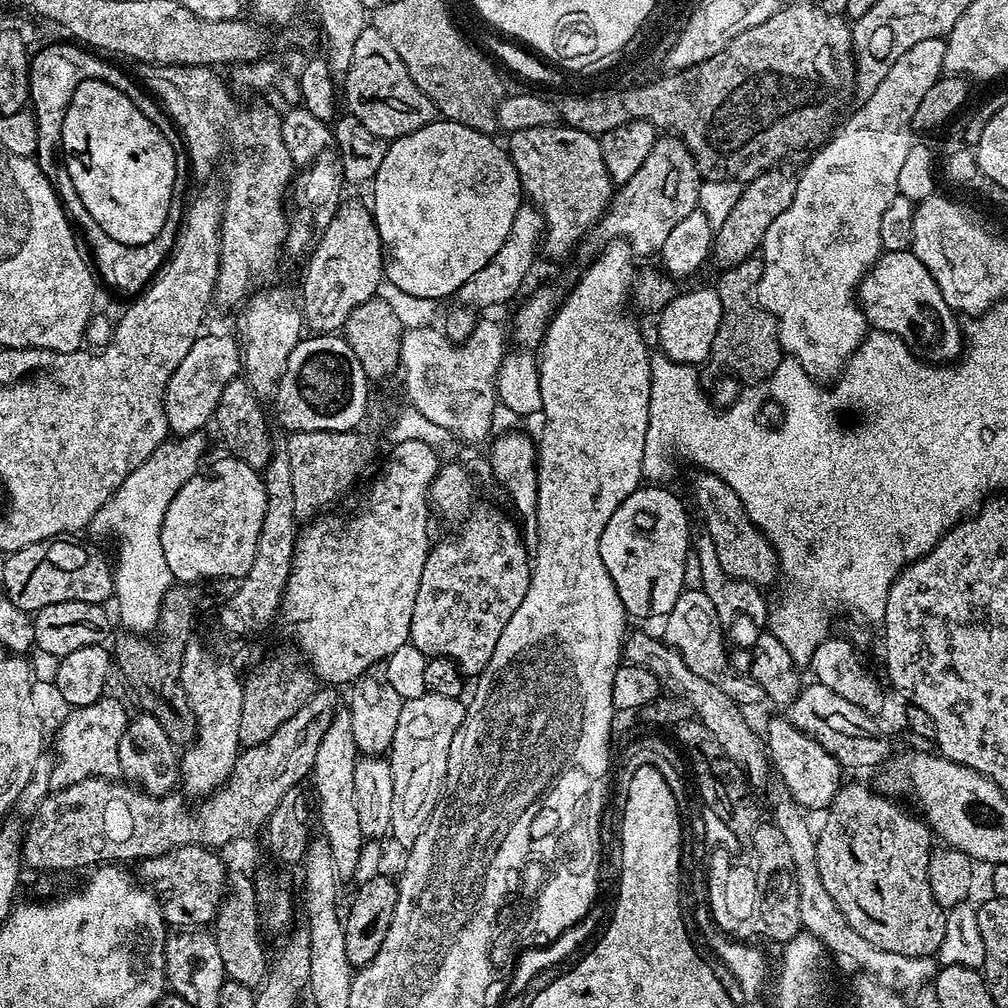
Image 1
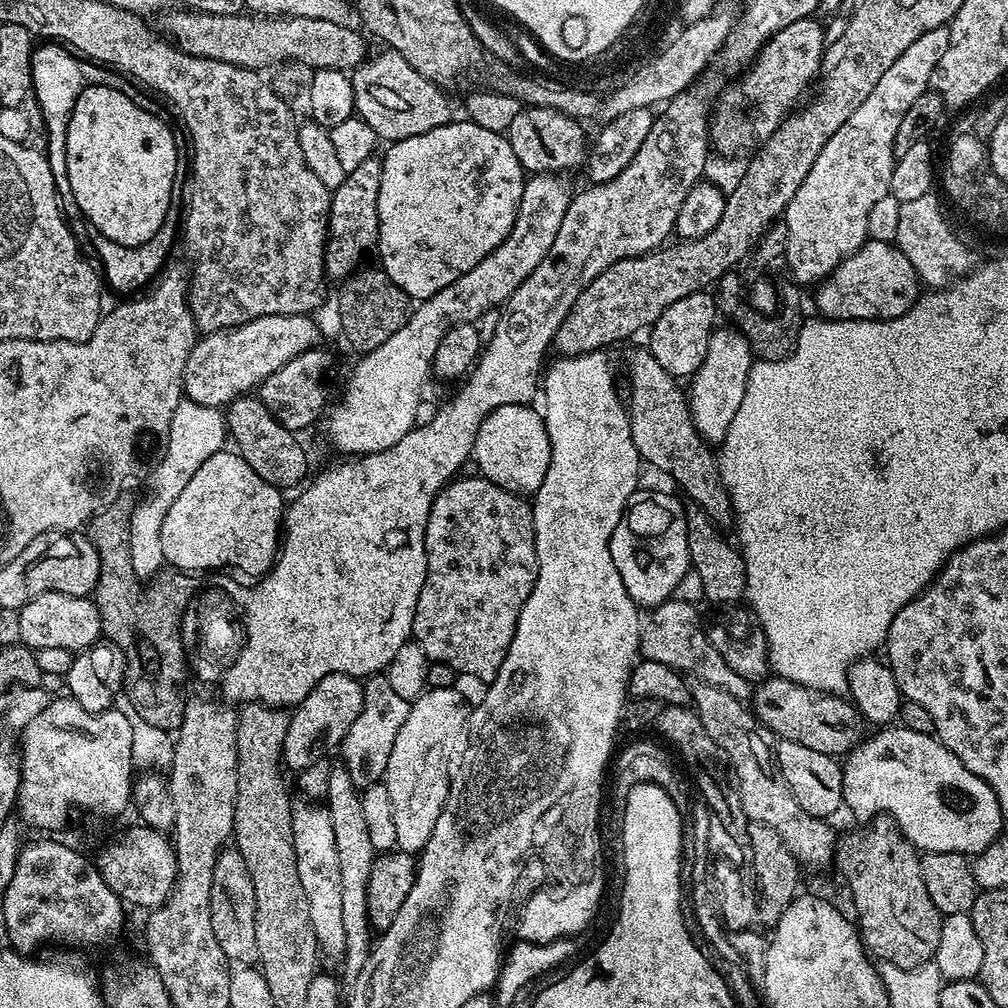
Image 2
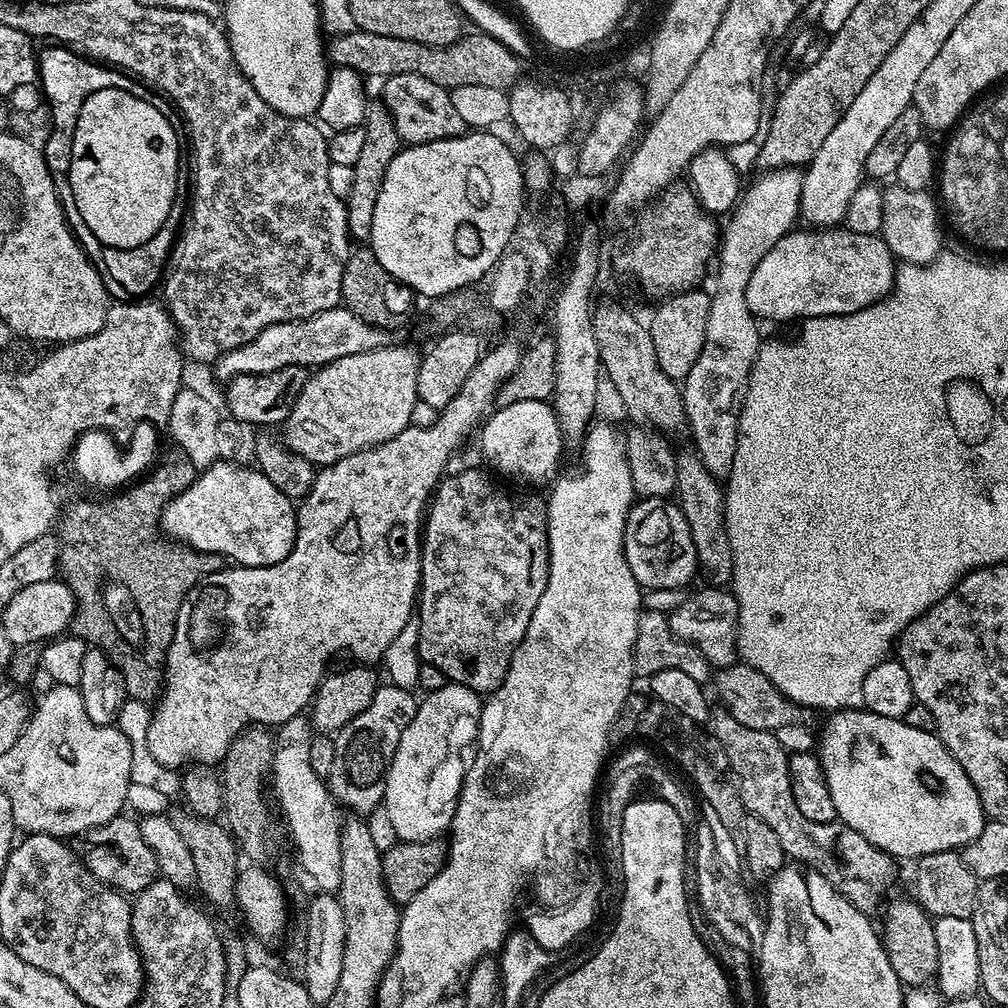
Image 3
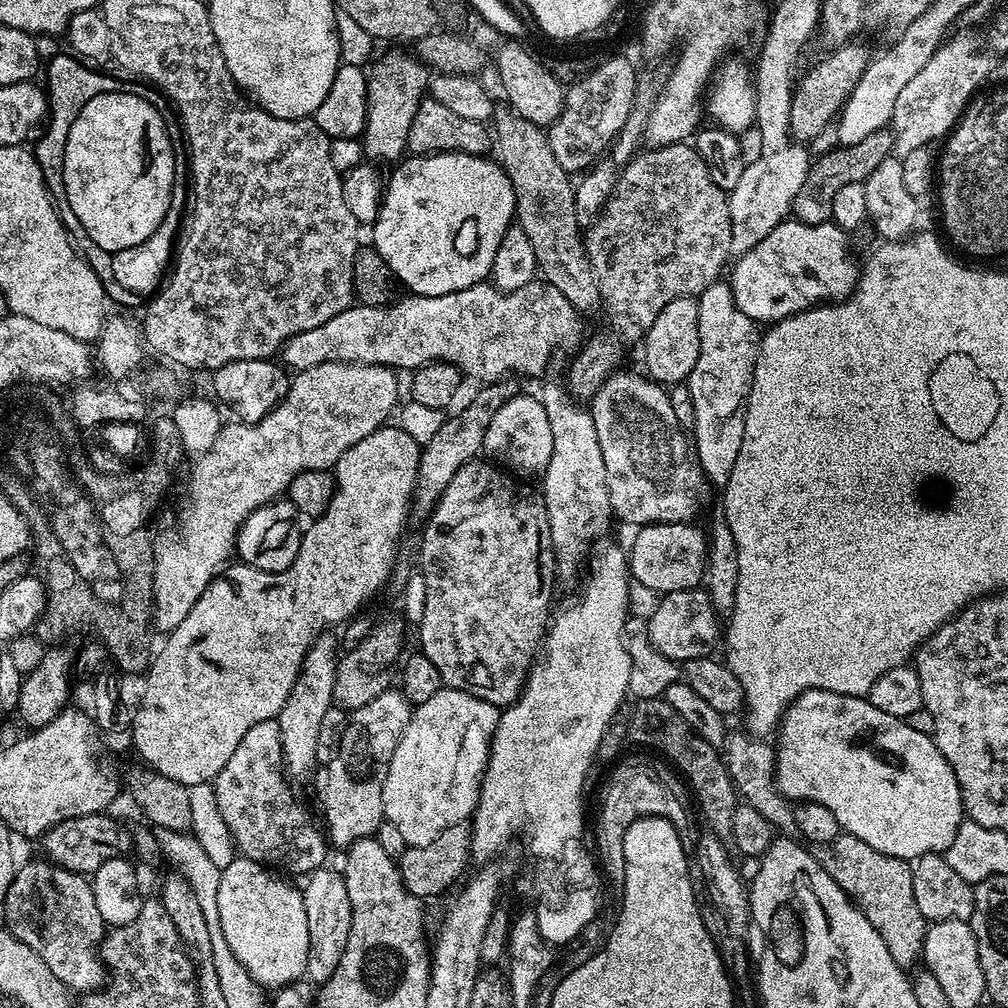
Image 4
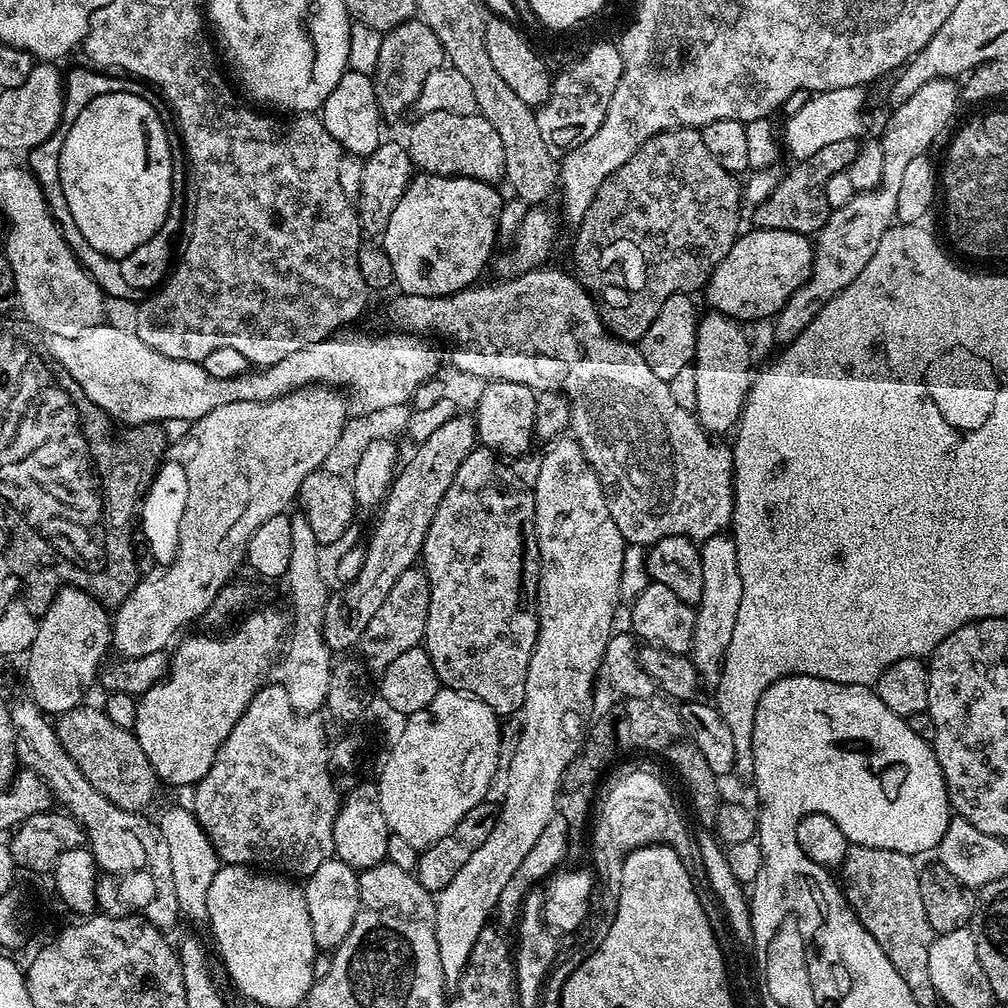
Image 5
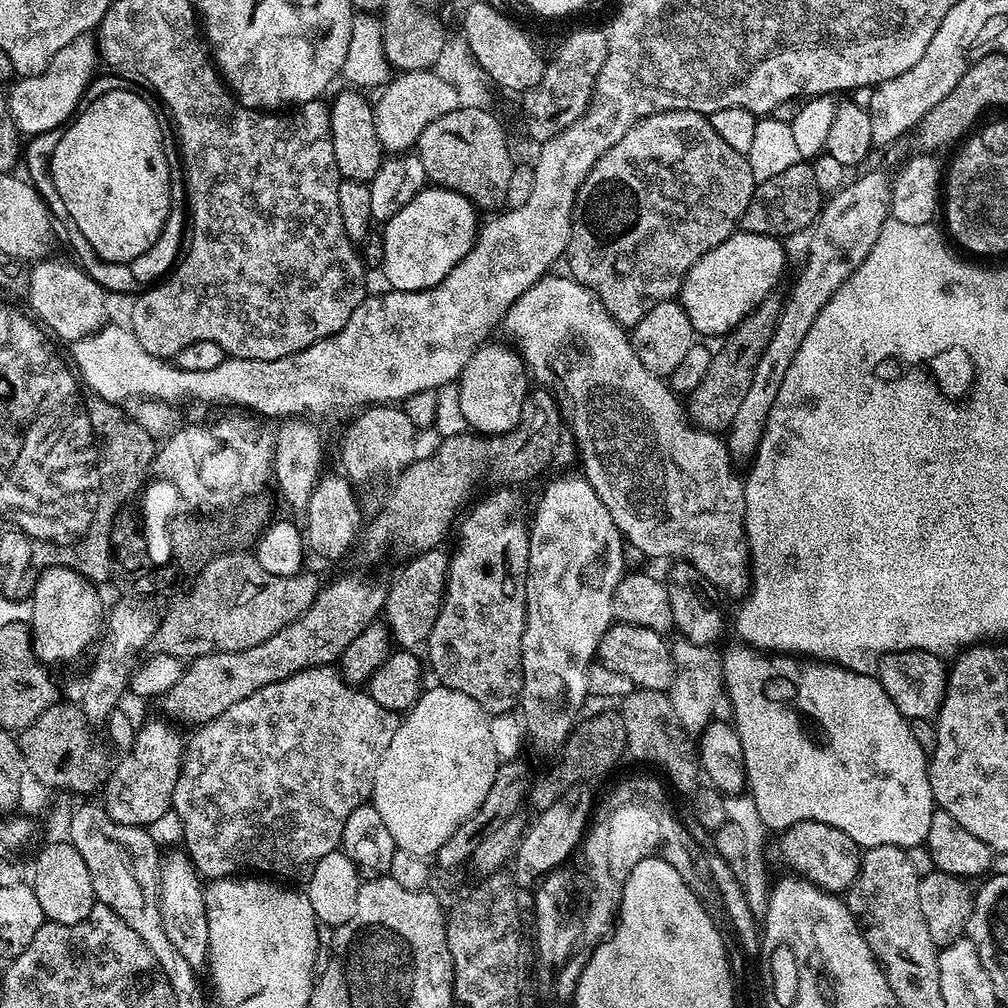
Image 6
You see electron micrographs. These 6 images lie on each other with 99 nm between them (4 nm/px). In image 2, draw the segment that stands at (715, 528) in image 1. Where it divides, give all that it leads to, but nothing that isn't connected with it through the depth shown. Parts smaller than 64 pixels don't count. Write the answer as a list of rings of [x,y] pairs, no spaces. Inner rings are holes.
[[[640,346],[637,352],[628,356],[628,392],[626,388],[626,403],[628,405],[628,417],[632,427],[632,441],[638,450],[641,461],[645,465],[653,464],[660,472],[665,472],[691,503],[697,504],[703,512],[712,519],[717,526],[731,525],[734,520],[732,511],[732,499],[724,488],[724,479],[720,477],[720,465],[715,451],[706,443],[692,420],[692,412],[689,408],[689,397],[679,388],[677,377],[671,376],[662,366],[658,366],[658,358],[648,351],[647,347]]]

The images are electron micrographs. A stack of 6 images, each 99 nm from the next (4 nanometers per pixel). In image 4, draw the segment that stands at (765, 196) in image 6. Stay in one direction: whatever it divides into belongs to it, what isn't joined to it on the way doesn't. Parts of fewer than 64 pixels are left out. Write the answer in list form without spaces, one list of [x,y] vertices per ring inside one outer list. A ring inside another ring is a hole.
[[[886,127],[874,130],[874,134],[862,138],[862,142],[836,146],[832,151],[817,155],[811,161],[808,177],[793,200],[791,215],[803,224],[829,223],[834,210],[834,194],[838,194],[842,186],[850,186],[850,182],[863,184],[866,178],[870,178],[870,174],[874,174],[879,163],[893,155],[893,152],[892,130],[891,127]]]

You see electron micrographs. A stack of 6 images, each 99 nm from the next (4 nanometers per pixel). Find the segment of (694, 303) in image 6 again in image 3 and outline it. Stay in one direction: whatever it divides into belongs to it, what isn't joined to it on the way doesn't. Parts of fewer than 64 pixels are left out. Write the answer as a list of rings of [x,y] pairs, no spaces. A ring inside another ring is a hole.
[[[846,226],[798,231],[788,231],[762,258],[750,277],[746,287],[746,306],[761,321],[797,319],[796,321],[803,322],[809,316],[854,314],[866,306],[877,304],[892,289],[898,261],[886,246],[883,236],[854,234]]]

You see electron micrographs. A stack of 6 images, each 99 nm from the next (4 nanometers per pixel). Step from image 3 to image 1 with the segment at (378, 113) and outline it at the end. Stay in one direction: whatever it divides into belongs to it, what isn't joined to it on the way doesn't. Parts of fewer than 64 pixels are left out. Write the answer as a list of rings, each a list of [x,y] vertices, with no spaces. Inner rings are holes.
[[[341,199],[335,205],[332,217],[324,228],[324,233],[317,235],[314,247],[311,249],[312,257],[308,260],[308,269],[304,272],[304,304],[302,300],[302,316],[309,329],[319,330],[324,334],[332,334],[343,329],[350,312],[356,306],[361,306],[368,299],[380,292],[380,283],[385,283],[384,274],[384,248],[380,244],[380,235],[376,219],[372,216],[371,207],[360,200]]]

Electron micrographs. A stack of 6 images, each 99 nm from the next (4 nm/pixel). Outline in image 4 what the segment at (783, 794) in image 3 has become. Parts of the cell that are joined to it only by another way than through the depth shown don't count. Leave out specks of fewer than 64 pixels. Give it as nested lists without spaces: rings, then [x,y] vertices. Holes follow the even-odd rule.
[[[747,730],[733,731],[724,741],[722,755],[724,763],[728,766],[728,773],[734,782],[739,799],[745,804],[754,806],[766,822],[772,824],[773,829],[788,834],[795,829],[796,818],[793,805],[781,796],[776,785],[776,749],[767,739],[751,736]],[[769,743],[769,744],[768,744]],[[789,831],[789,832],[788,832]],[[841,834],[833,838],[829,844],[821,844],[815,849],[816,861],[838,882],[838,886],[852,899],[852,903],[882,934],[882,942],[886,942],[886,950],[890,950],[890,958],[898,962],[902,969],[911,969],[915,960],[924,955],[924,933],[926,921],[922,910],[918,910],[918,902],[914,902],[913,865],[907,860],[882,854],[882,850],[874,850],[862,838],[854,838]]]

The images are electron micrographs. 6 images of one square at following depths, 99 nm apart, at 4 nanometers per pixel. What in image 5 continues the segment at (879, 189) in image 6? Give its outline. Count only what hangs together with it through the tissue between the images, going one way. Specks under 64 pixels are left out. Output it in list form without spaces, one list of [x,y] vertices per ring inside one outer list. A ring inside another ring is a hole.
[[[952,78],[931,80],[923,84],[910,98],[899,101],[895,105],[892,117],[884,128],[884,136],[879,137],[882,146],[882,178],[876,188],[865,192],[857,192],[846,202],[846,206],[829,211],[828,220],[814,236],[812,253],[812,273],[807,282],[782,306],[782,310],[774,317],[776,323],[776,340],[780,346],[787,346],[814,322],[814,318],[828,303],[874,258],[874,250],[878,250],[878,242],[882,242],[882,234],[892,227],[896,220],[898,206],[898,189],[910,158],[925,155],[928,147],[940,136],[940,131],[952,120],[956,112],[956,99],[961,99],[962,92],[957,81]]]

